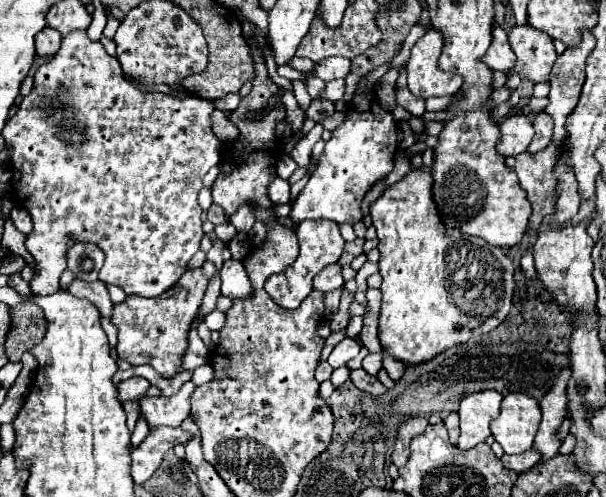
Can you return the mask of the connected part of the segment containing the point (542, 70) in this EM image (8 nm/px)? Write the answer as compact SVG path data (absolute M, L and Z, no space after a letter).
M529 25L513 27L509 43L517 55L517 63L511 73L519 73L521 79L531 79L533 83L549 81L549 71L557 59L557 53L553 41L545 33Z

